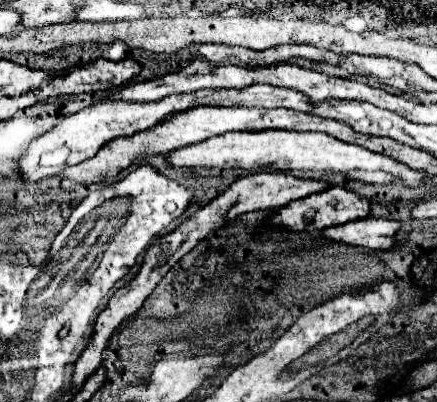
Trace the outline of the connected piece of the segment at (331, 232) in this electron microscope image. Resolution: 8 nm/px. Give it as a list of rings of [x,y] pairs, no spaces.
[[[363,219],[351,221],[347,225],[335,225],[321,235],[331,243],[345,243],[367,247],[373,251],[389,251],[395,245],[395,231],[399,231],[399,221],[385,221],[385,219]]]

